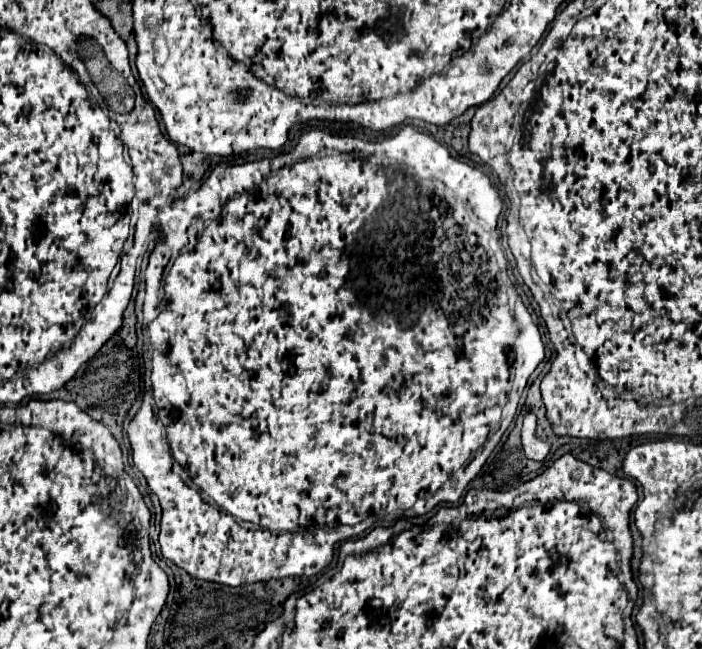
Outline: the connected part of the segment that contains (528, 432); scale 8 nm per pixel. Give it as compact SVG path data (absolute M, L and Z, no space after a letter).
M528 413L524 419L524 427L522 427L522 445L524 445L524 453L528 459L532 461L544 461L546 455L550 453L550 445L536 439L534 435L536 429L536 415Z

